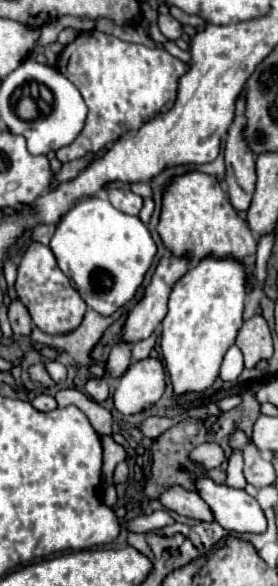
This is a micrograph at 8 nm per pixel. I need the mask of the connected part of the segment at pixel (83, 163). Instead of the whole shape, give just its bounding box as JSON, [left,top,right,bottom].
[49,149,107,189]

